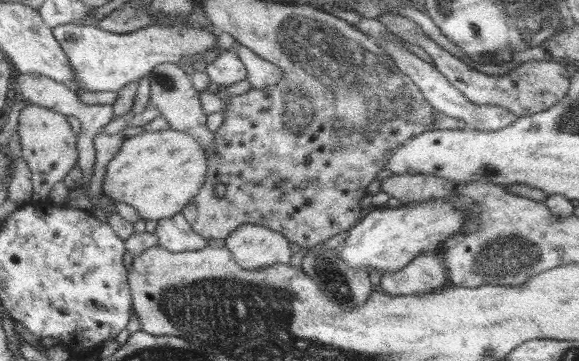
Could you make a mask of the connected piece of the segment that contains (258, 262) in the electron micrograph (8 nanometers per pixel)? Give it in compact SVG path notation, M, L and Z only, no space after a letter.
M244 224L225 239L235 262L246 269L289 265L292 256L289 241L278 232L263 225Z

